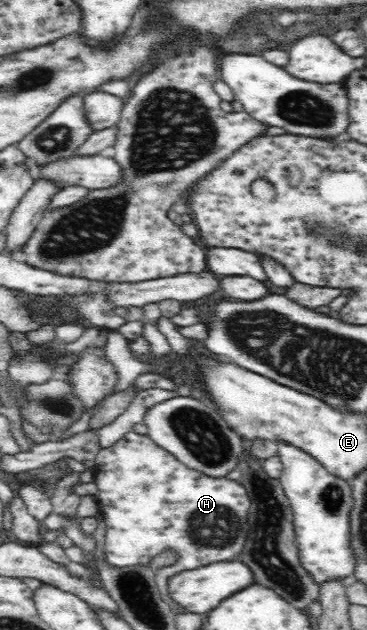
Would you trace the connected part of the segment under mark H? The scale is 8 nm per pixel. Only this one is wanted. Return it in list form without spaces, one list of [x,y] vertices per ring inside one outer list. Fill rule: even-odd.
[[[128,432],[114,445],[101,448],[95,458],[96,505],[102,511],[106,523],[105,558],[108,566],[125,568],[130,565],[146,565],[150,559],[162,551],[176,551],[182,559],[178,559],[176,567],[160,569],[155,575],[161,597],[176,614],[187,613],[168,596],[168,582],[175,574],[193,570],[209,563],[228,561],[236,558],[243,550],[248,535],[248,512],[250,498],[246,487],[240,480],[214,478],[194,471],[180,463],[174,455],[156,445],[148,434]]]

